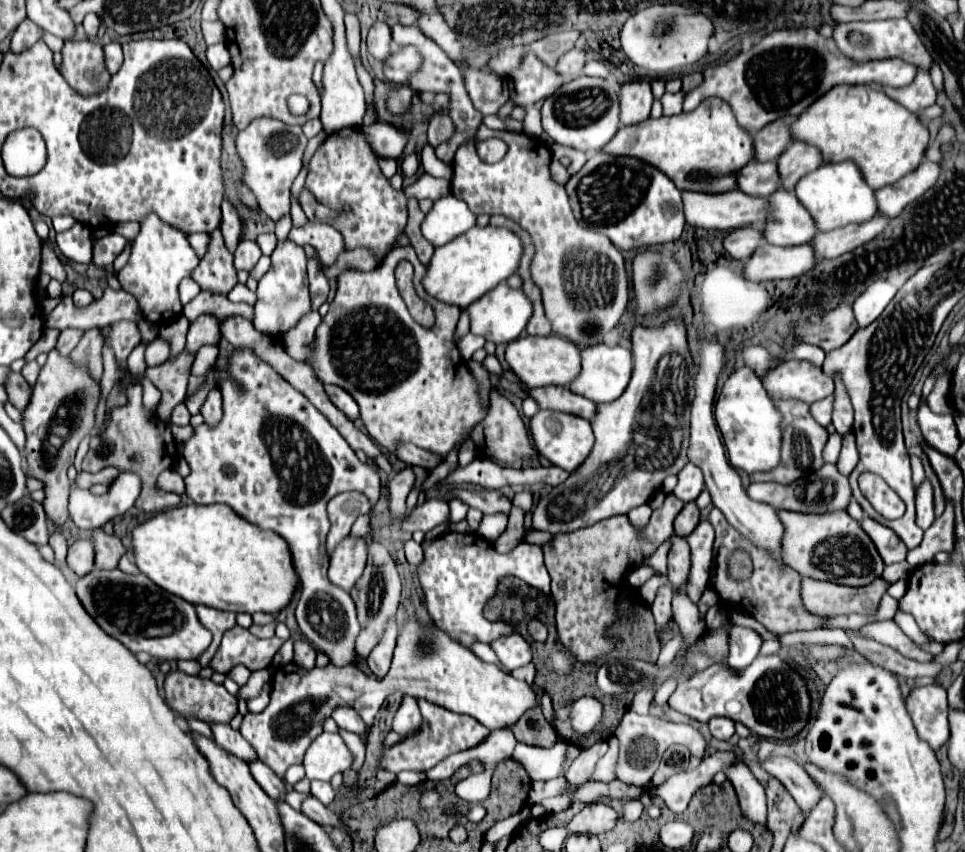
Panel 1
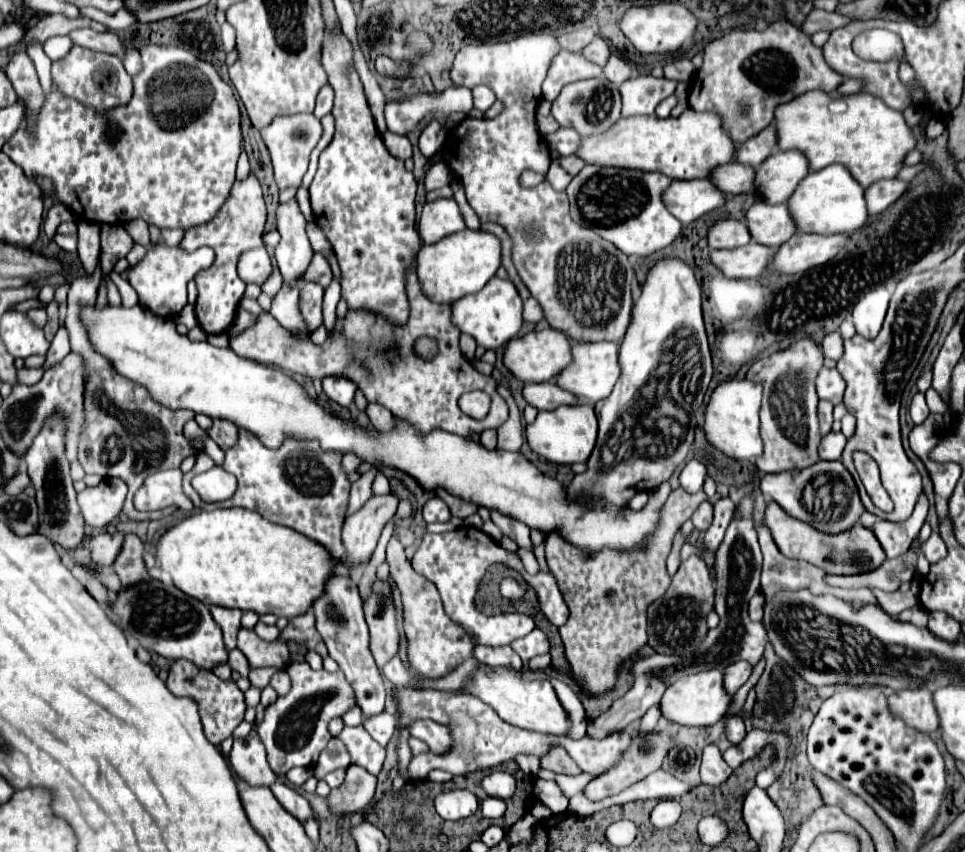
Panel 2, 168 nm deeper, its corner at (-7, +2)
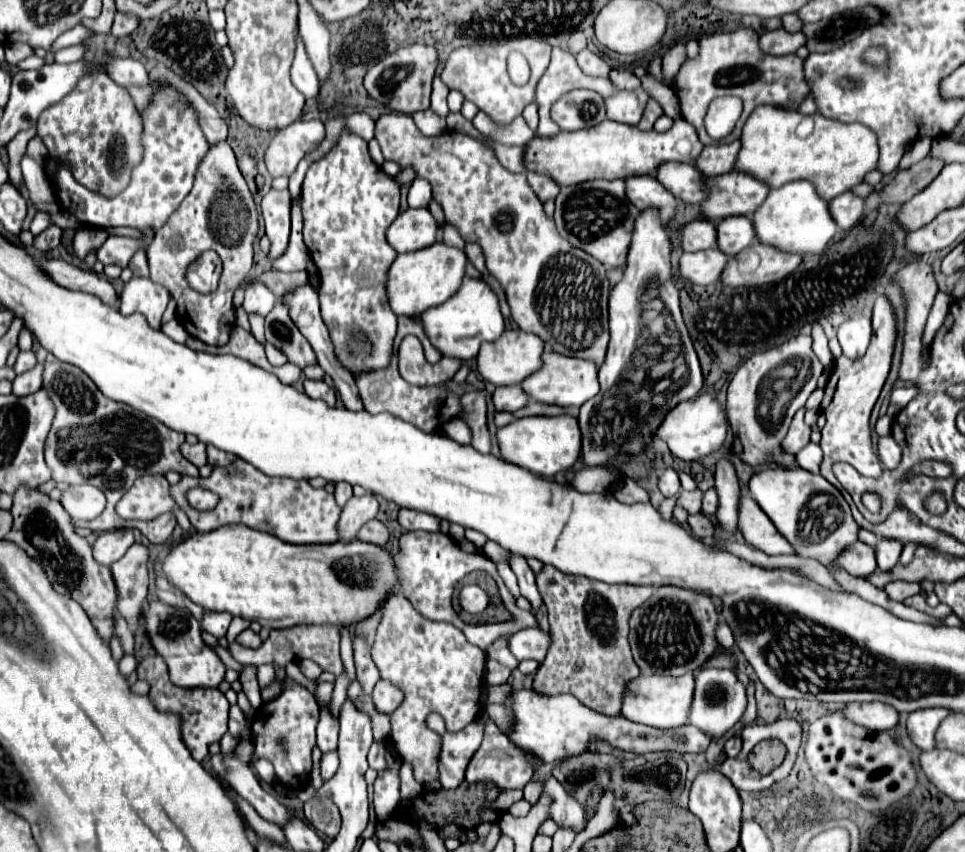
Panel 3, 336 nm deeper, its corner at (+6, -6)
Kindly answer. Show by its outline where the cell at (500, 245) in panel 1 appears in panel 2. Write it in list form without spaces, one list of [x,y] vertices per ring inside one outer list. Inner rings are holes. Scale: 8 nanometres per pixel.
[[[464,229],[464,231],[452,233],[450,237],[444,237],[442,241],[438,241],[434,245],[422,245],[420,251],[418,251],[416,263],[418,263],[416,265],[416,275],[418,275],[422,291],[430,299],[434,299],[436,303],[454,303],[464,295],[480,291],[496,275],[496,269],[500,267],[500,241],[492,233]]]

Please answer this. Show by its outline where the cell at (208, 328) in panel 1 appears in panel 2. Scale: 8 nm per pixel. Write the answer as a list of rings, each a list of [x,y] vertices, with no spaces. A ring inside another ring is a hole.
[[[248,173],[246,179],[234,181],[230,189],[230,197],[222,203],[222,209],[218,209],[218,217],[214,221],[208,221],[206,225],[196,225],[184,231],[182,241],[178,247],[187,252],[192,252],[200,247],[210,247],[216,253],[214,263],[200,271],[196,275],[196,287],[198,287],[198,301],[196,301],[196,317],[200,327],[210,335],[210,333],[222,333],[226,331],[236,315],[238,303],[244,295],[246,283],[238,277],[236,265],[238,257],[246,249],[262,247],[262,233],[264,233],[264,223],[266,223],[266,203],[264,195],[260,189],[258,179],[254,173]]]

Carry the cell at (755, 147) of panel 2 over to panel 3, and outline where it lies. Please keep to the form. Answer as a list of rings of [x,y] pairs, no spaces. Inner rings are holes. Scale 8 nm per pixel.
[[[733,141],[729,145],[711,145],[705,147],[701,159],[695,161],[695,167],[705,173],[705,177],[717,177],[735,169],[737,155],[741,149],[741,141]]]

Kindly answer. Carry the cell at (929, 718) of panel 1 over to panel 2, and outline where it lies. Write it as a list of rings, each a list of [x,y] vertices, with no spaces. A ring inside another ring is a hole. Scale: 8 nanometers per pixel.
[[[928,689],[890,693],[888,705],[890,705],[890,713],[902,717],[906,725],[922,733],[938,729],[938,713],[932,703],[932,693]]]

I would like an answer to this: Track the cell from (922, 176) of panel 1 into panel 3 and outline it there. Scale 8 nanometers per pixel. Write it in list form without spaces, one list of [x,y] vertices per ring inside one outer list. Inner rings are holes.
[[[843,193],[841,197],[835,197],[833,201],[829,201],[833,219],[837,221],[837,225],[843,231],[849,231],[851,227],[855,227],[861,221],[863,209],[865,209],[865,199],[855,195],[855,193]]]

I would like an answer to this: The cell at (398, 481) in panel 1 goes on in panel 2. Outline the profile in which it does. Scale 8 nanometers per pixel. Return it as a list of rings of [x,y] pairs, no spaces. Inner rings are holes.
[[[394,537],[390,539],[386,549],[386,563],[390,565],[390,581],[398,587],[402,597],[402,621],[408,641],[406,651],[410,665],[424,677],[442,677],[464,663],[468,657],[472,657],[472,651],[476,647],[474,641],[470,641],[470,635],[462,629],[462,625],[446,617],[438,589],[434,587],[434,583],[420,577],[412,569],[410,561],[404,555],[404,547]]]

